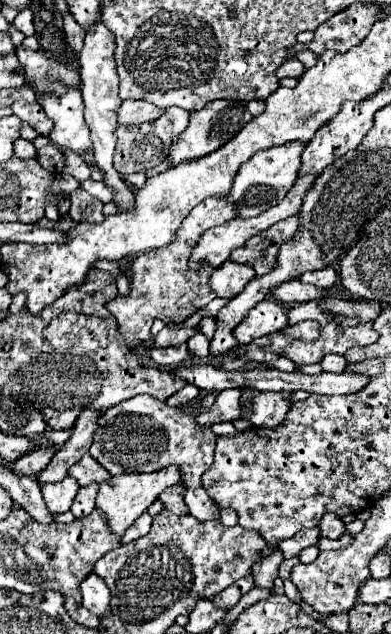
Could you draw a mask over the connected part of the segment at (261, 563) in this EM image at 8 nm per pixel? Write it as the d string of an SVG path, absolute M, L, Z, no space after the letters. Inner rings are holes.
M274 548L270 556L264 556L258 562L254 562L252 572L254 572L258 588L274 588L274 580L278 578L278 566L282 560L284 560L282 552Z

